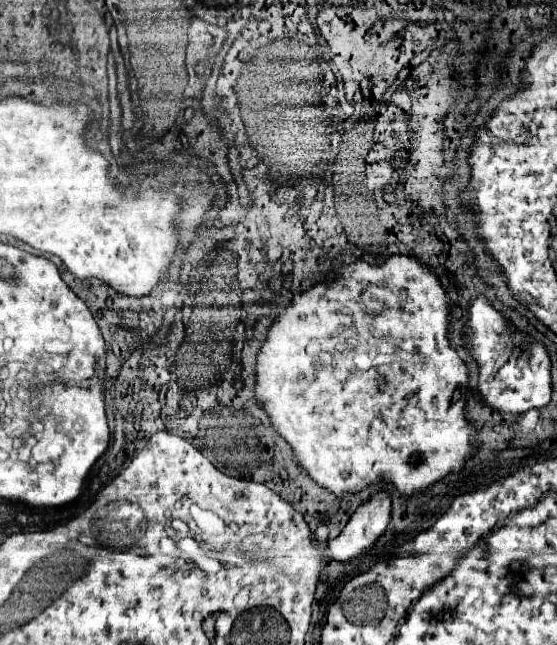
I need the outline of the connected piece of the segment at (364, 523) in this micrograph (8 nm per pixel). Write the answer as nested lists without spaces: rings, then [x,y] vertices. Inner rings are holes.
[[[387,490],[375,492],[365,504],[361,504],[341,534],[327,542],[327,554],[333,560],[347,562],[369,550],[373,542],[385,532],[391,520],[391,494]]]

